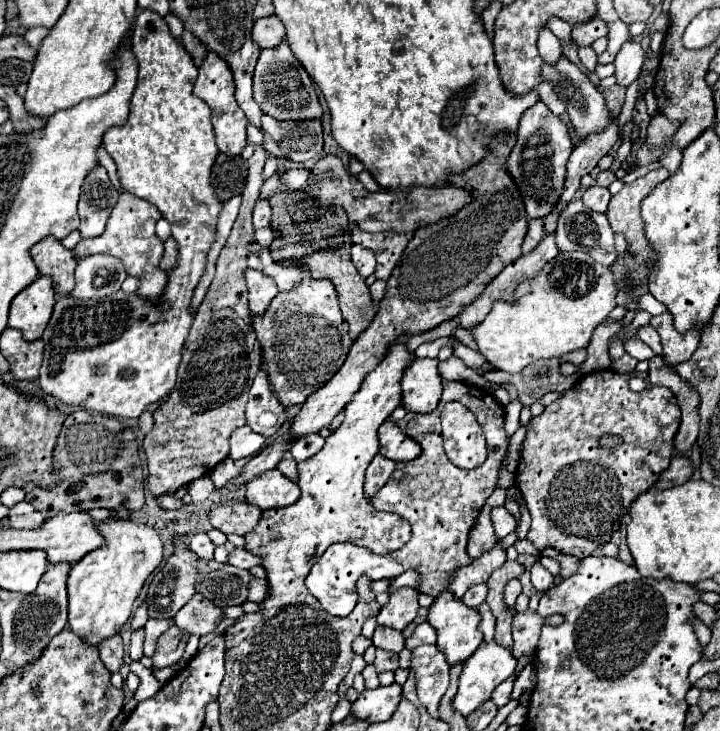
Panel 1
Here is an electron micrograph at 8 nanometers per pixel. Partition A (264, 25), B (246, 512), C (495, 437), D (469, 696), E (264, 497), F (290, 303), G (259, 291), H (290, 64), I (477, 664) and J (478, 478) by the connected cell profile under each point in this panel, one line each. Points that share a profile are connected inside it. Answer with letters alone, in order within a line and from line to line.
A
B
C J
D I
E
F
G
H

